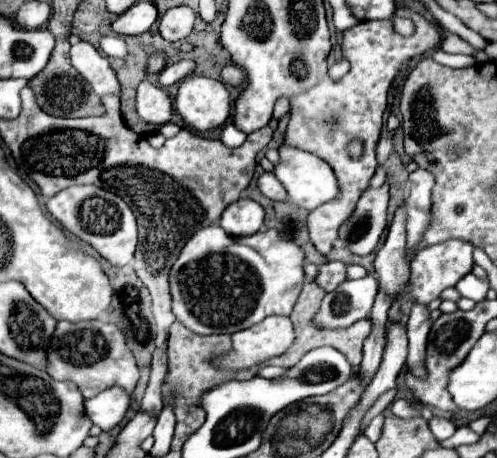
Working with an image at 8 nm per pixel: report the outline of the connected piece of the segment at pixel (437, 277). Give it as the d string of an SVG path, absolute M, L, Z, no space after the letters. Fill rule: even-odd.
M450 239L450 241L438 243L438 245L428 245L428 247L420 249L416 253L416 257L412 259L412 277L410 277L410 291L408 291L412 301L430 303L432 299L440 297L440 293L444 289L454 287L464 275L468 275L472 271L472 267L474 267L472 251L474 251L474 247L460 239Z

